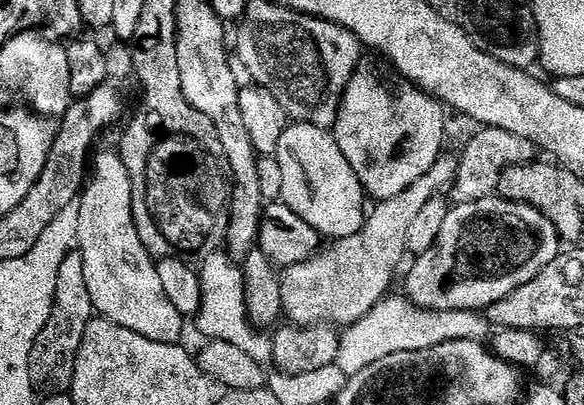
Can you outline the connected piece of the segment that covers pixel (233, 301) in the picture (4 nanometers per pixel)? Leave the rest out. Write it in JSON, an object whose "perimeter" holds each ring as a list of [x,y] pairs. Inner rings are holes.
{"perimeter":[[[217,252],[208,255],[199,263],[198,273],[202,284],[200,313],[195,315],[196,326],[205,334],[205,339],[224,341],[247,352],[258,364],[267,367],[272,362],[272,341],[267,333],[261,332],[248,319],[246,300],[243,298],[243,272],[231,254]]]}

